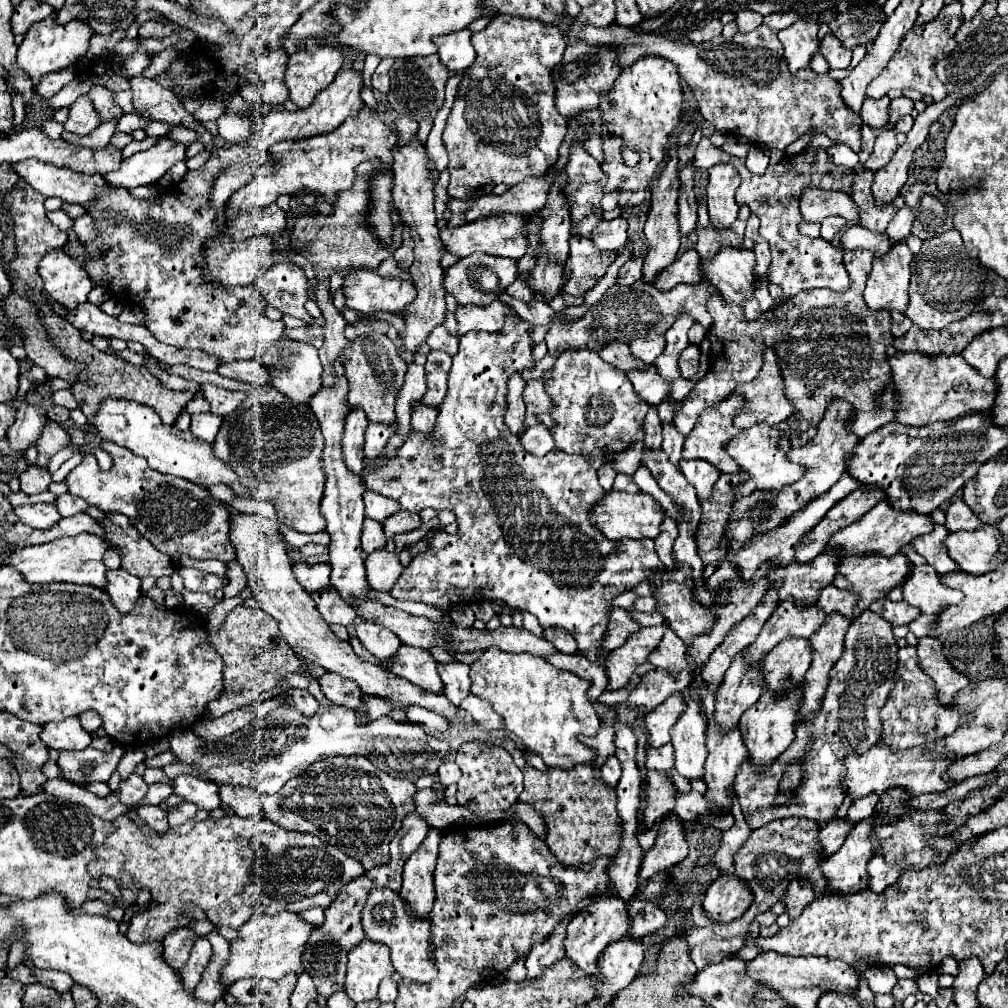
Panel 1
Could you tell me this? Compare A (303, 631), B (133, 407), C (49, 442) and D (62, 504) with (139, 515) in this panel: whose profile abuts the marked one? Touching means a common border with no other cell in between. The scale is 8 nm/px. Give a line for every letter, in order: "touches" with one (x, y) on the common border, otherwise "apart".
A: touches (229, 540)
B: touches (150, 466)
C: apart
D: touches (79, 497)

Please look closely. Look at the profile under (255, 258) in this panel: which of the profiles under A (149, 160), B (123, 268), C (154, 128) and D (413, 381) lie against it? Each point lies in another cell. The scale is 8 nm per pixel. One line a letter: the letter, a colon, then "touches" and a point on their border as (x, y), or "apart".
A: apart
B: touches (215, 280)
C: apart
D: apart

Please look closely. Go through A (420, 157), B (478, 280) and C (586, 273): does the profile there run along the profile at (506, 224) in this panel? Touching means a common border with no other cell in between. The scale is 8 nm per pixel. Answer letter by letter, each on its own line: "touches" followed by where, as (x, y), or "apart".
A: touches (441, 241)
B: touches (488, 254)
C: apart

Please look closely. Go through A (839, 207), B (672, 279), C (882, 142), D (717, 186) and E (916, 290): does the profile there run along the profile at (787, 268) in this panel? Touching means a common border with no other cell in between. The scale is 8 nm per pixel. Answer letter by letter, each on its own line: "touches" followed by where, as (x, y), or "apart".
A: touches (823, 189)
B: apart
C: touches (867, 169)
D: touches (735, 170)
E: apart

